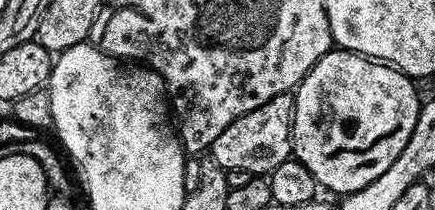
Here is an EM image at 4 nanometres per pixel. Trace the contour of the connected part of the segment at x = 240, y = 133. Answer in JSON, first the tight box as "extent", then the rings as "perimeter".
{"extent":[210,93,294,176],"perimeter":[[[290,93],[273,96],[261,108],[253,108],[253,112],[245,112],[221,136],[217,136],[211,145],[210,157],[226,172],[238,172],[246,176],[267,176],[277,164],[292,157],[291,121],[293,120],[294,97]]]}

